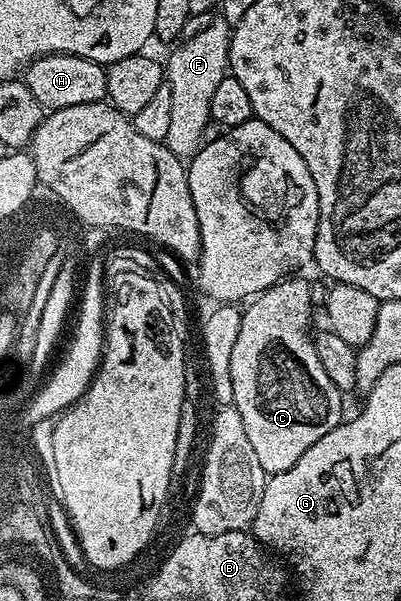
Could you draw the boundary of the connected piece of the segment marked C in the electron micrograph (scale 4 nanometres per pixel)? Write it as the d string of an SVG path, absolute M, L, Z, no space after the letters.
M287 278L273 284L268 290L259 292L242 308L240 335L236 337L236 347L232 349L232 407L240 410L248 442L252 442L252 450L256 450L256 458L267 474L283 472L288 470L288 466L296 466L296 462L300 462L300 454L304 454L308 446L320 442L328 430L344 420L344 393L332 386L332 378L328 370L320 366L320 358L314 349L310 312L315 311L315 306L308 295L310 280L294 279L298 278Z

